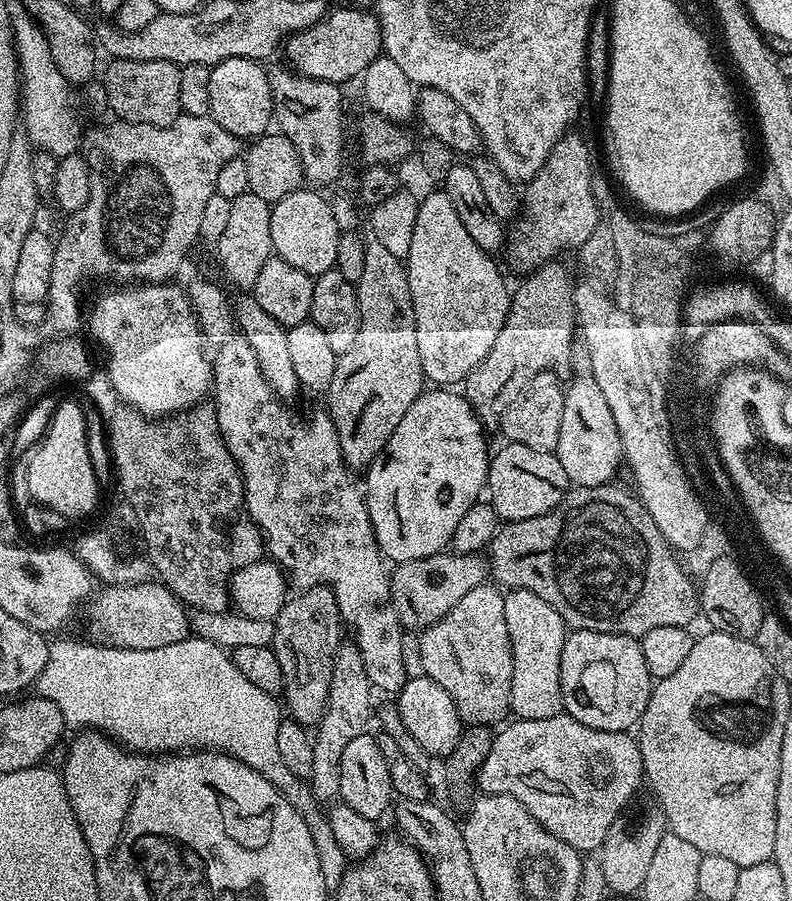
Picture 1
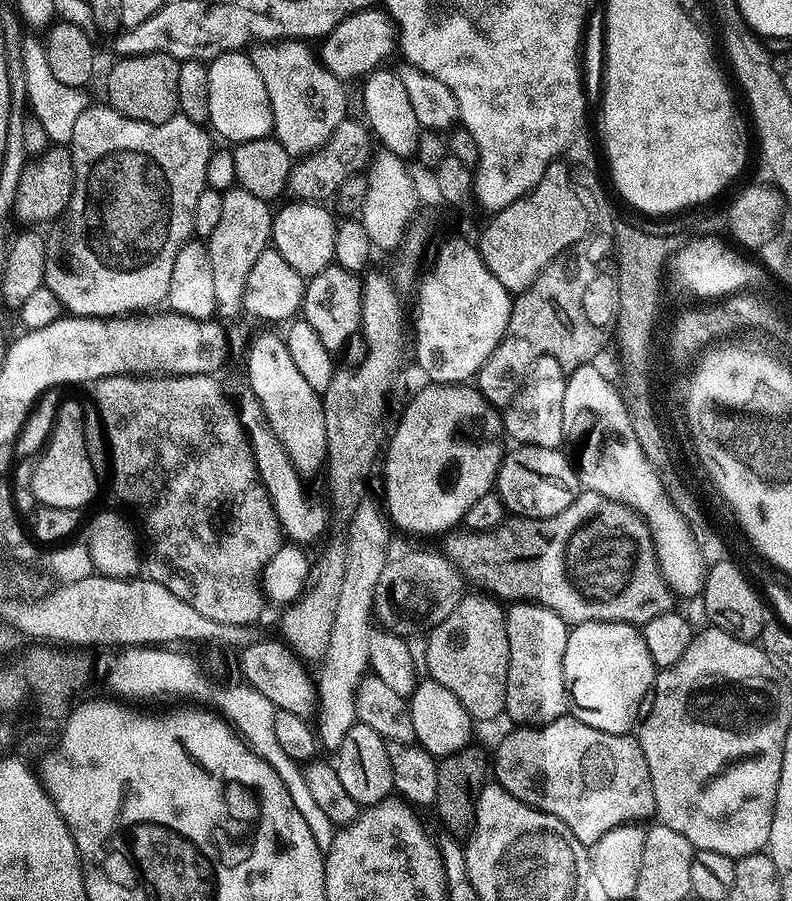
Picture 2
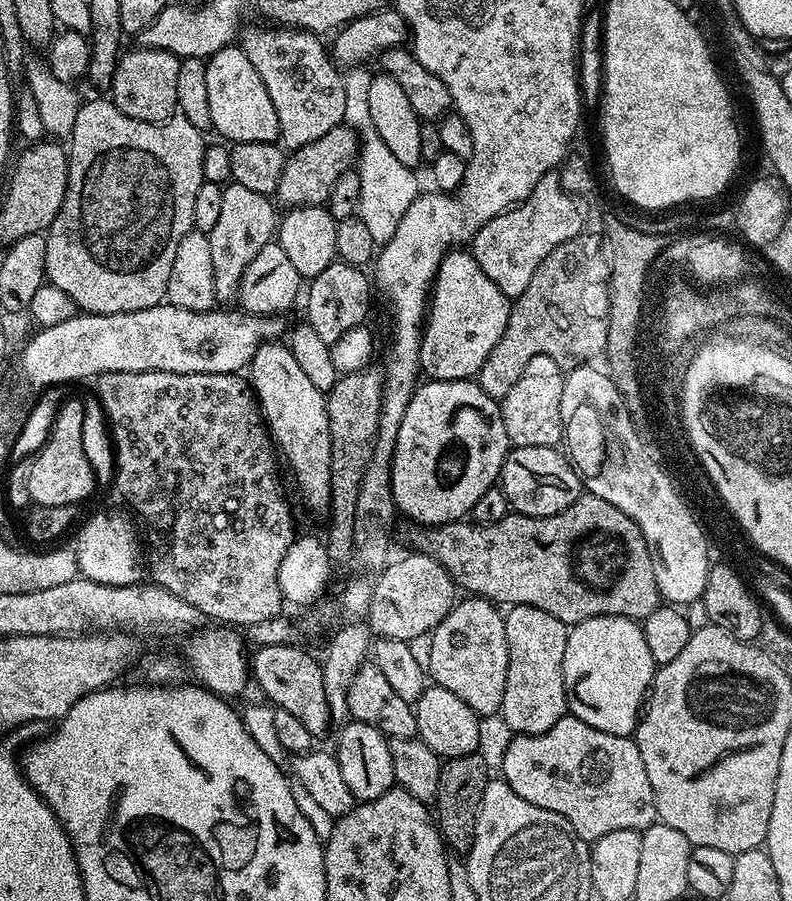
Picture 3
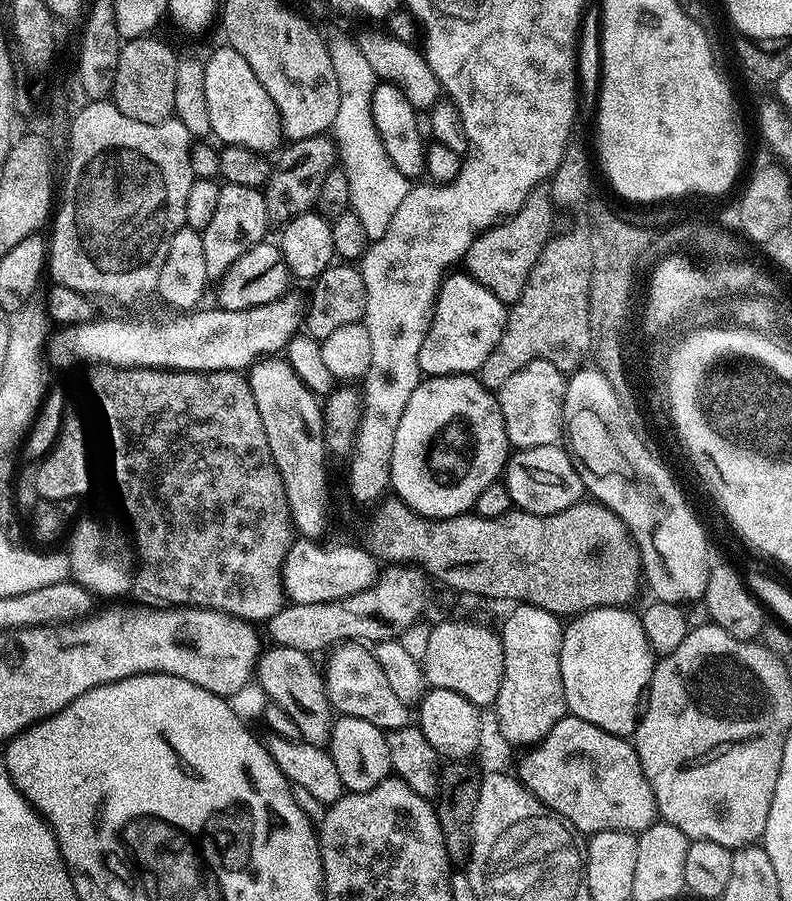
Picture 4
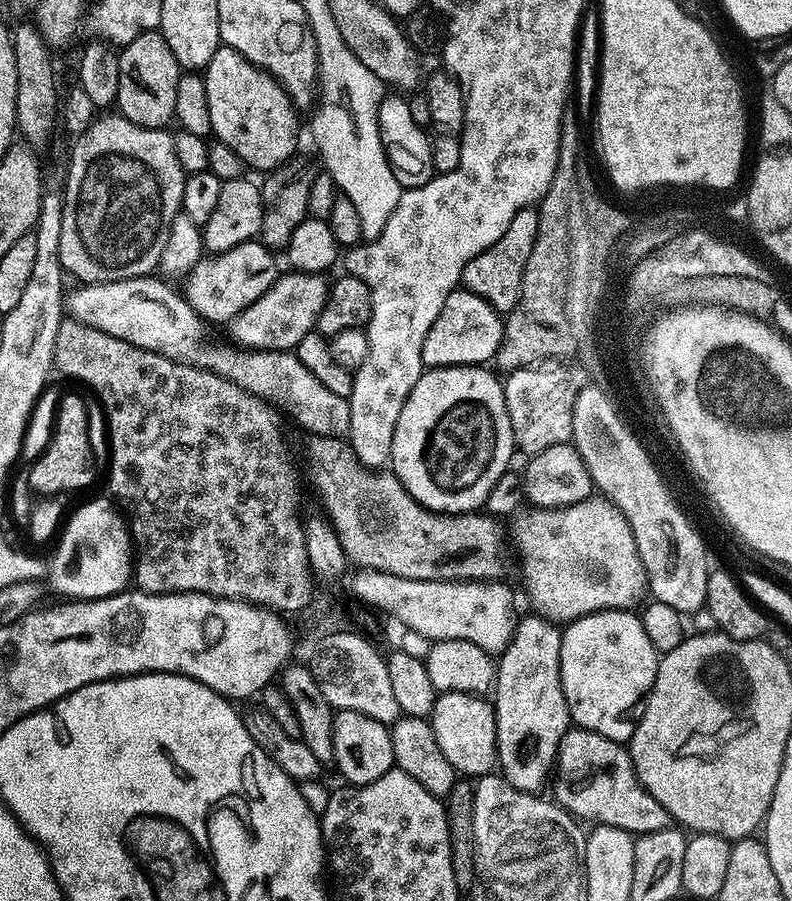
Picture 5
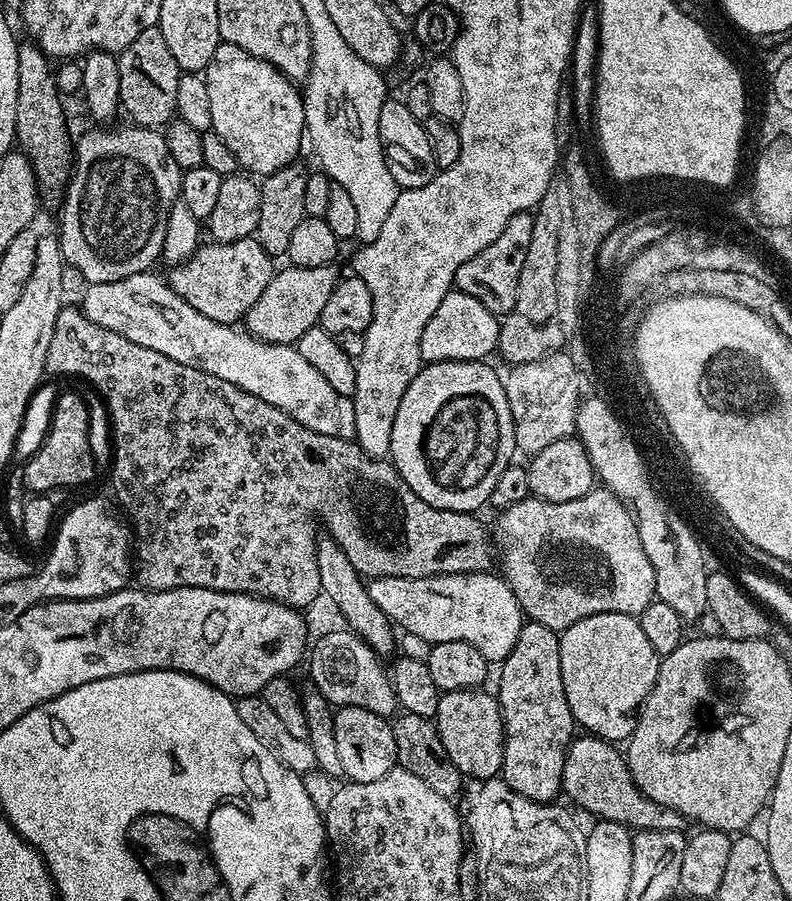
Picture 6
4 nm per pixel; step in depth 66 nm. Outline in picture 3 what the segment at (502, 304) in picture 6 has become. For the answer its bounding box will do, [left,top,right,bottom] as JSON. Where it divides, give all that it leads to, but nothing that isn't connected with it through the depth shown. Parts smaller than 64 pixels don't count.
[470,170,581,297]

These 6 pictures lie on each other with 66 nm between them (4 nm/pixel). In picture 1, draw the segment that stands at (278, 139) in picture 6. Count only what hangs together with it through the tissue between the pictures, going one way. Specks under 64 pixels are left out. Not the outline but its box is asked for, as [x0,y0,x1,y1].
[210,58,274,138]

